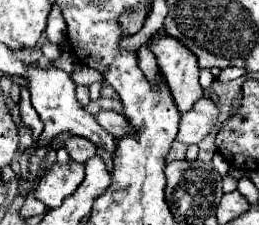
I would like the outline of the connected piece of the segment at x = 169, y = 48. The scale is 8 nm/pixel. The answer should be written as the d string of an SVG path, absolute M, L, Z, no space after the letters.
M164 36L152 42L152 52L158 58L158 66L172 90L174 102L180 114L186 114L202 96L204 90L198 84L198 58L182 42Z

